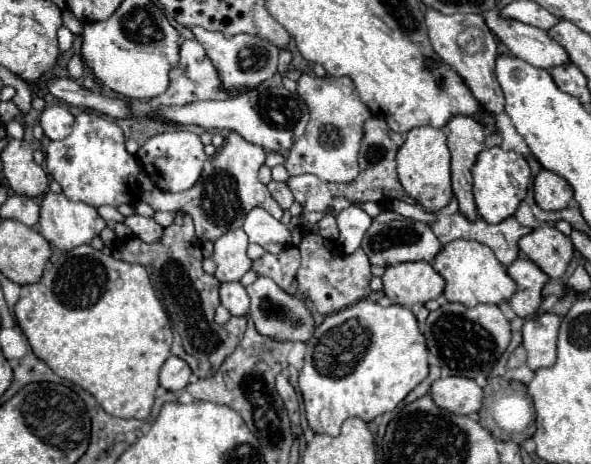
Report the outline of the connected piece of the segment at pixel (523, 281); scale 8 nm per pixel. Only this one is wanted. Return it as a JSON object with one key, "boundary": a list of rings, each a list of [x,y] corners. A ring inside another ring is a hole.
{"boundary":[[[527,257],[515,259],[507,267],[507,273],[517,283],[517,291],[509,299],[509,307],[519,317],[527,317],[527,315],[537,313],[539,305],[543,301],[541,299],[541,287],[545,285],[545,281],[549,277],[537,265],[533,265],[533,261],[529,261]]]}

